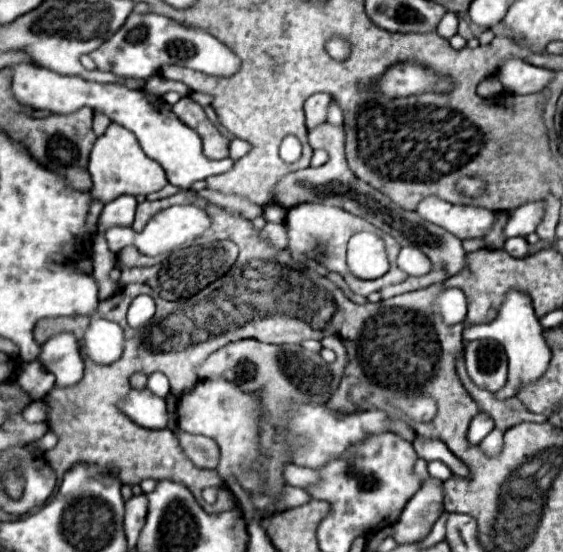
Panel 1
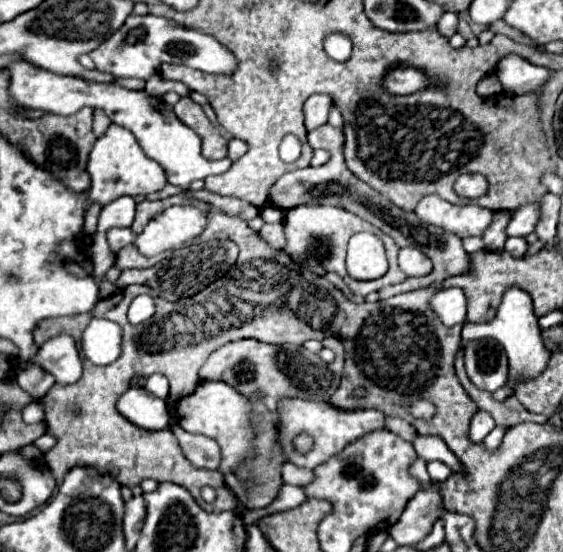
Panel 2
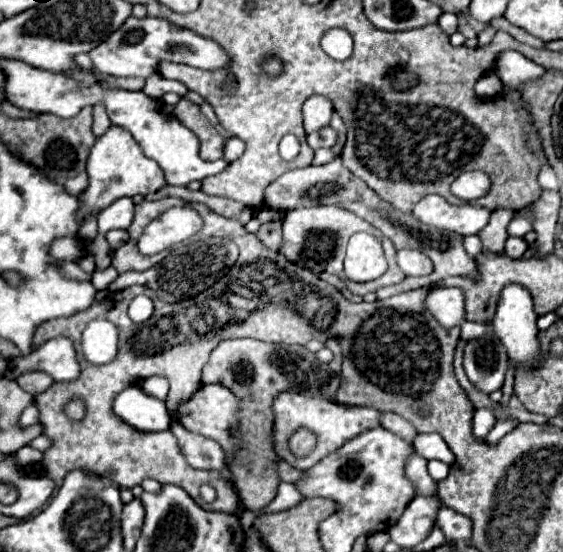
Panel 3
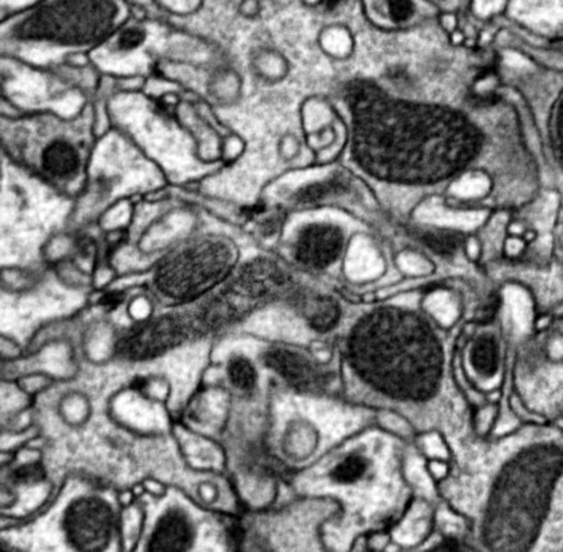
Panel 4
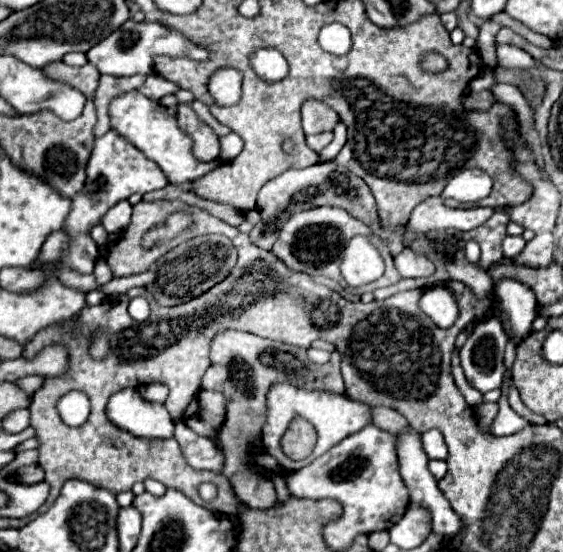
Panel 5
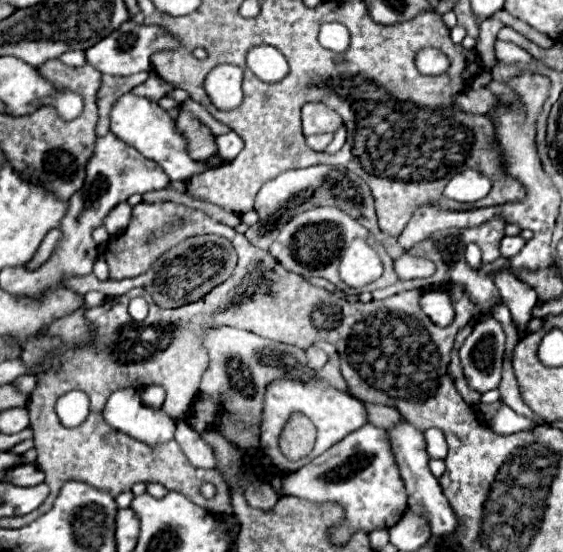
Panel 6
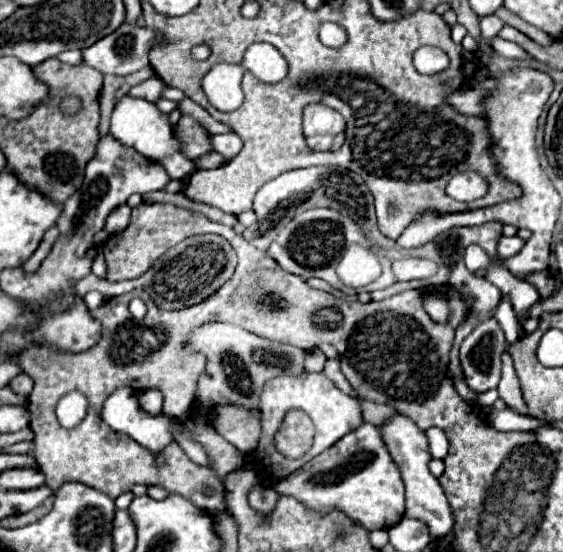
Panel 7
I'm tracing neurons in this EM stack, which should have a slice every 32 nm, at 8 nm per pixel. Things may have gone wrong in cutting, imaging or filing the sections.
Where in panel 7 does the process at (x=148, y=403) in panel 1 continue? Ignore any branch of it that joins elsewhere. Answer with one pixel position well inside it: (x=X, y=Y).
(x=122, y=411)

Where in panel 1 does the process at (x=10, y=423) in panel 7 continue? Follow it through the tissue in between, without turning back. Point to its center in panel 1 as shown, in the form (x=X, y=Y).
(x=37, y=412)

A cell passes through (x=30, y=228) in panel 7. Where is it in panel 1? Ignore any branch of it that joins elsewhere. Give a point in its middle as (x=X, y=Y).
(x=25, y=276)

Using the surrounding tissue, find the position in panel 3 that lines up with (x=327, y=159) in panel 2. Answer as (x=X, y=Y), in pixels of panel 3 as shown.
(x=327, y=159)

